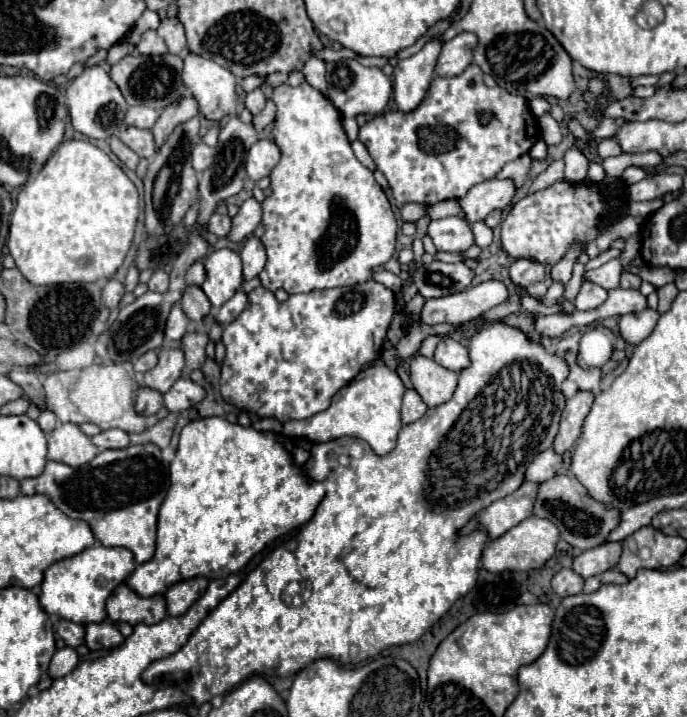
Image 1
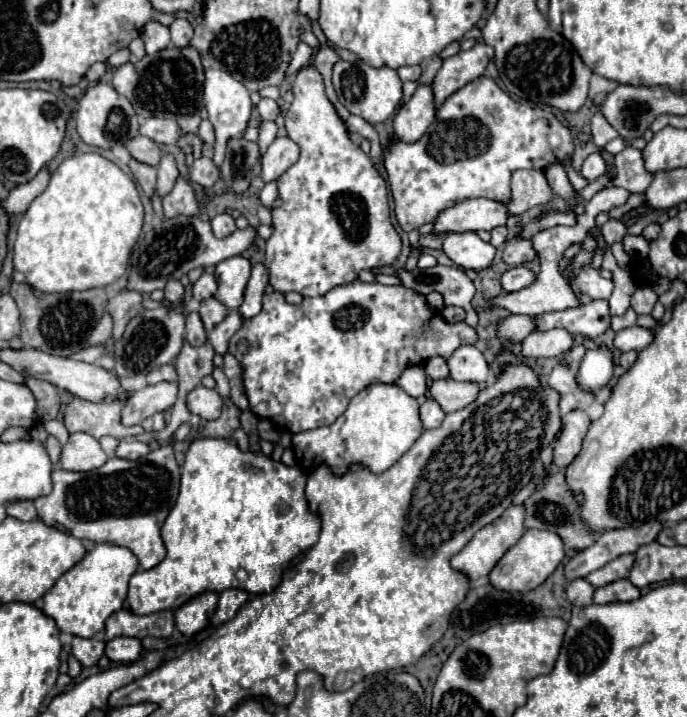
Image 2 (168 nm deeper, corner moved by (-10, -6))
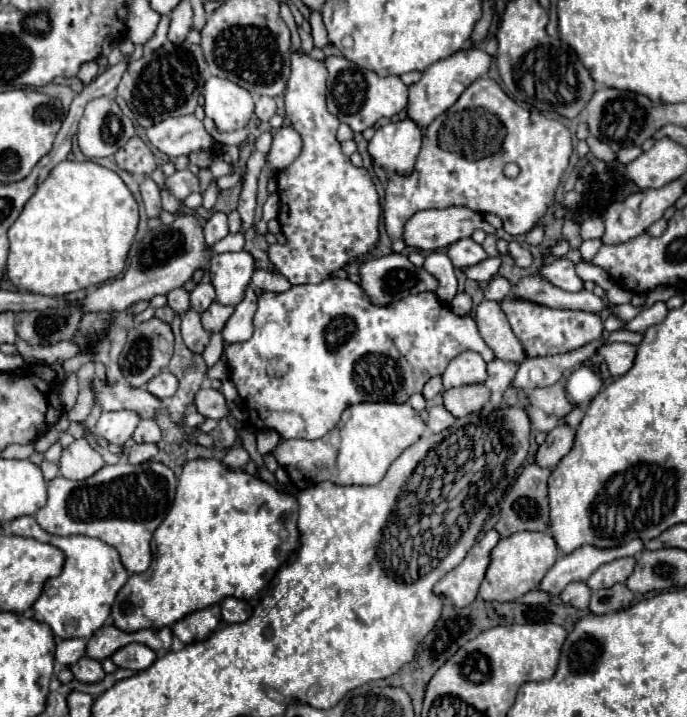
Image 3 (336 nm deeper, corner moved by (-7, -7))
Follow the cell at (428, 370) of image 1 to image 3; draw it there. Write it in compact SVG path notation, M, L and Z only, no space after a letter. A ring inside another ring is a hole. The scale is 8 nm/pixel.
M465 385L449 389L443 393L445 409L455 417L465 417L469 413L481 411L489 403L491 391L485 385Z

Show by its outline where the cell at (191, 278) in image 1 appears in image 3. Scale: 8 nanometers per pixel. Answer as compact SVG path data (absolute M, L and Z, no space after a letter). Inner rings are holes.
M199 283L191 291L191 309L195 309L197 313L207 311L213 301L215 301L215 289L211 283Z

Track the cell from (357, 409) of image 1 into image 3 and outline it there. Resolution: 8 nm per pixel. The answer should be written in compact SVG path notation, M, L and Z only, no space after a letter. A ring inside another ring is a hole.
M359 403L343 411L335 433L329 431L315 441L283 441L273 449L273 457L287 471L297 489L303 489L305 479L315 483L331 481L335 485L377 485L389 465L423 433L425 423L409 403Z

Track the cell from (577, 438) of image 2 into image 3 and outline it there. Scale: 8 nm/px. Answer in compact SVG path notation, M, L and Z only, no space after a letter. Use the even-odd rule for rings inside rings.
M559 421L559 425L547 435L543 449L539 445L539 451L537 451L537 457L535 457L537 465L553 469L571 451L573 439L575 439L575 431L569 429L563 421Z

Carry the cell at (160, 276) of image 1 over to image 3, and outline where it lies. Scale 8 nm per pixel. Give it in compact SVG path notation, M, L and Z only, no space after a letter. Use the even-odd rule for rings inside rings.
M183 287L169 291L169 293L167 293L167 303L169 303L169 307L171 307L175 313L183 315L183 313L191 307L191 303L189 303L189 291L185 291Z

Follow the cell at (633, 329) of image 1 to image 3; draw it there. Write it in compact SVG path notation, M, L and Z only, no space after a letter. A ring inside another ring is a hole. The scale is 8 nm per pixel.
M603 339L597 343L589 343L577 351L563 353L563 355L551 355L551 357L533 357L525 359L519 365L519 371L513 379L513 387L517 389L535 389L535 387L549 387L557 383L565 371L581 365L589 355L593 355L603 345Z

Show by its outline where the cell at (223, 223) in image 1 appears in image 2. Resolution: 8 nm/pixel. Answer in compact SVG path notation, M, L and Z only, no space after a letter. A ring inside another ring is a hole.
M218 214L216 218L210 220L210 224L212 224L212 232L216 238L226 238L236 230L234 218L230 214Z

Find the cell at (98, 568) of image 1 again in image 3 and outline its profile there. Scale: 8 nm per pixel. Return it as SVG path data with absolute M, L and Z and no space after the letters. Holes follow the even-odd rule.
M25 515L11 521L13 535L19 537L33 537L41 543L55 545L65 553L65 563L61 573L55 579L49 579L39 595L39 599L33 605L35 619L39 623L45 623L51 627L55 637L59 639L71 639L71 637L91 637L109 617L111 605L115 601L117 591L127 583L127 569L123 567L119 553L93 537L73 535L73 537L57 537L43 531L35 517Z

